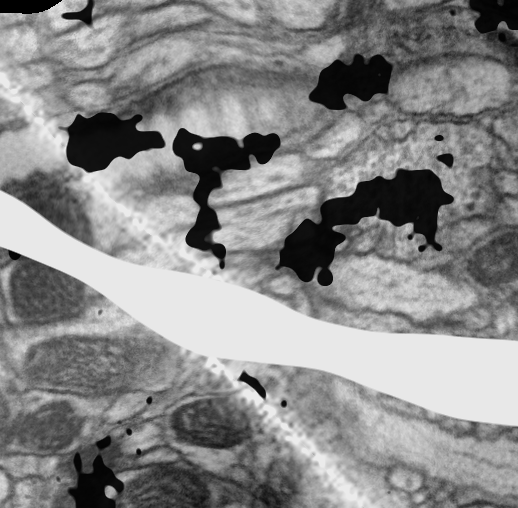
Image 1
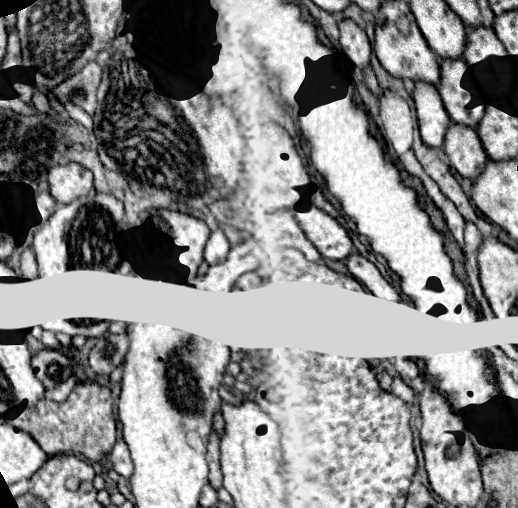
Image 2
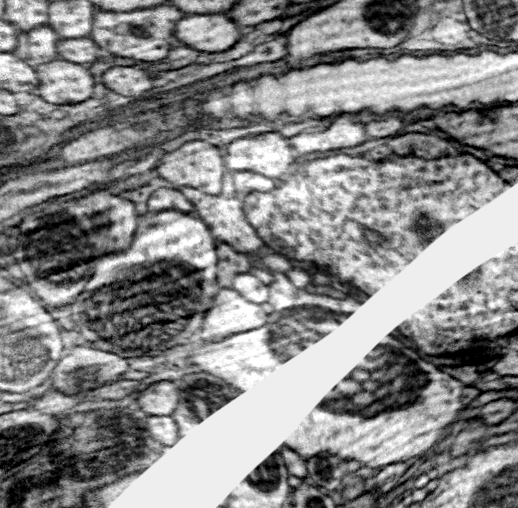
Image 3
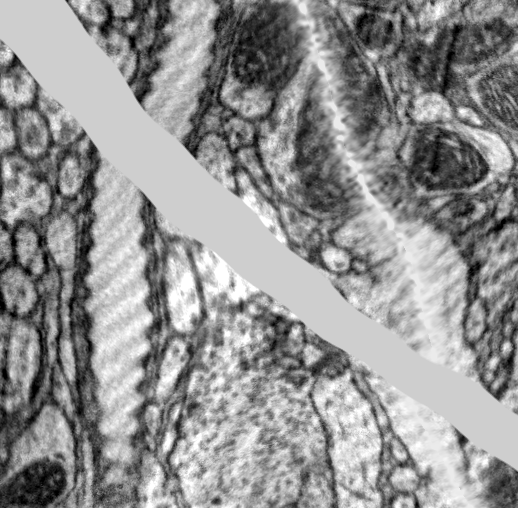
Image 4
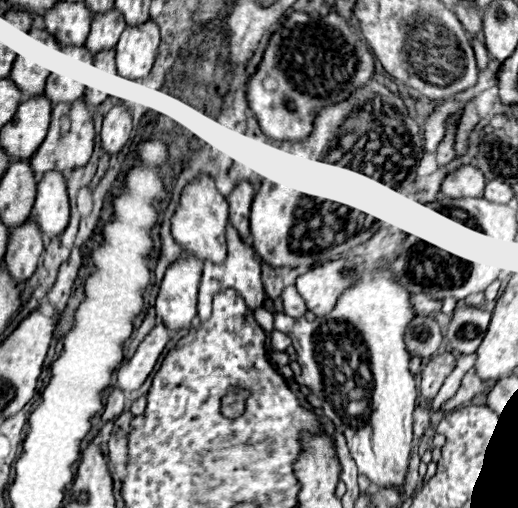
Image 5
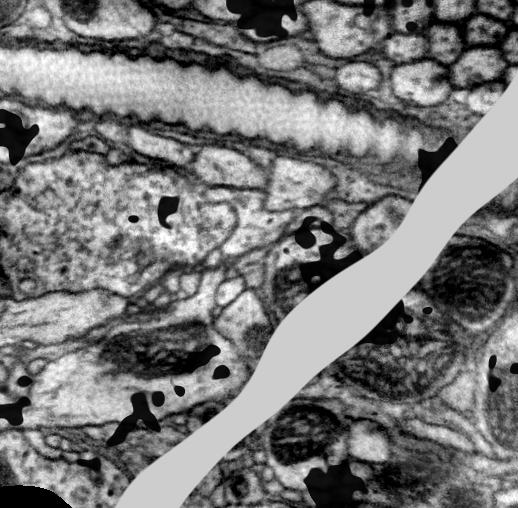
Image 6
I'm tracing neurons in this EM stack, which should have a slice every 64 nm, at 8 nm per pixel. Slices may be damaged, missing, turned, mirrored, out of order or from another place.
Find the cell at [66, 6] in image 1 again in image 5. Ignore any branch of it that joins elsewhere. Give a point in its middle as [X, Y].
[22, 135]

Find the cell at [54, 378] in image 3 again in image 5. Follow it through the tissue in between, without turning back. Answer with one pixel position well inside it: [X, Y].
[434, 133]

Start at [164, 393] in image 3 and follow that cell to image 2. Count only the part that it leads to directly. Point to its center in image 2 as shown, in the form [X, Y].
[68, 181]

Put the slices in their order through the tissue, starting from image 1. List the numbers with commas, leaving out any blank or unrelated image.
1, 4, 2, 6, 5, 3

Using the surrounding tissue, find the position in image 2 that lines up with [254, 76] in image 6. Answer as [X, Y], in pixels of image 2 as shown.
[394, 169]

